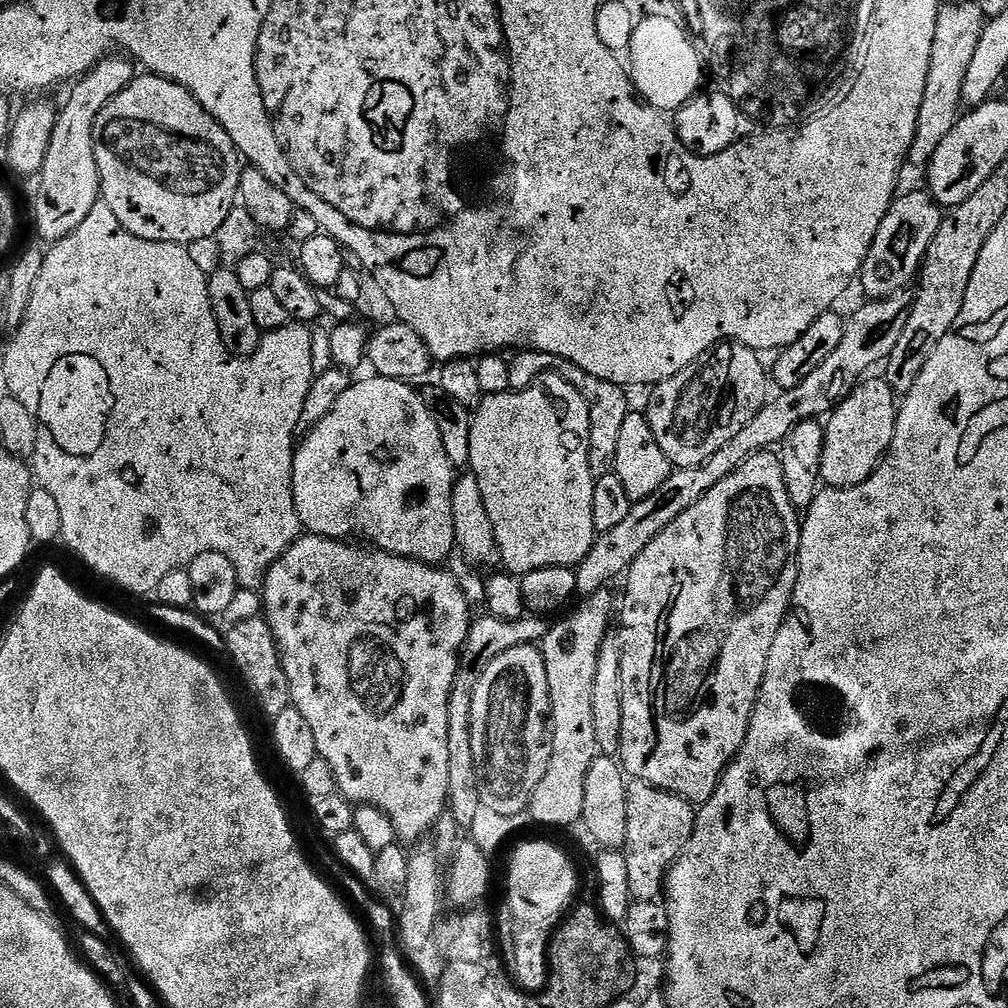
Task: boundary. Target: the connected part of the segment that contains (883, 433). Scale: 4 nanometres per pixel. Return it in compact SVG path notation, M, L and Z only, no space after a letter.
M865 379L849 396L832 409L824 424L824 449L820 479L830 488L858 486L874 474L883 460L890 442L894 442L898 397L887 379Z

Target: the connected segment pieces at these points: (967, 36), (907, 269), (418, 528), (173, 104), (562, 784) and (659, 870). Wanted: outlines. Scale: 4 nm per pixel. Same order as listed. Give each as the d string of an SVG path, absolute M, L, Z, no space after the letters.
M979 3L956 4L953 8L945 7L938 18L938 26L934 36L934 50L930 60L930 74L926 82L926 94L922 96L922 110L918 112L918 126L914 134L914 142L910 153L911 163L927 165L932 159L934 150L946 138L946 134L962 112L962 86L966 78L966 70L970 60L974 58L974 50L978 47L978 38L982 38L982 30L986 17Z
M927 191L897 195L890 210L886 210L886 218L882 218L878 234L874 234L870 254L866 254L866 262L860 268L858 278L868 298L881 300L905 291L917 279L924 255L928 252L930 242L934 242L934 234L938 234L938 226L944 217L940 205Z
M371 378L372 380L357 379L338 398L334 410L322 418L322 422L311 425L307 429L308 437L303 437L302 443L297 447L294 466L292 467L292 485L294 486L294 506L298 510L298 518L301 525L313 536L324 536L332 539L351 539L362 536L381 551L394 553L396 556L410 557L420 560L424 564L437 566L445 563L451 552L456 548L456 535L454 534L454 518L452 517L452 486L454 483L454 467L447 457L443 445L442 434L439 430L437 413L428 407L423 395L415 392L413 385L399 380L385 380L383 378Z
M140 75L132 79L130 86L126 86L126 90L122 90L122 94L118 94L109 102L106 110L102 110L102 114L98 114L98 122L94 122L94 162L98 162L102 203L110 206L110 210L114 210L114 218L118 218L118 222L122 222L125 230L143 240L187 246L199 239L215 237L216 231L222 226L222 222L226 222L226 214L230 214L230 210L237 207L240 194L242 157L236 151L230 134L226 134L226 130L222 130L219 122L190 95L186 88L176 84L173 80L167 80L165 76Z
M608 588L598 590L598 594L590 594L579 601L576 609L573 607L562 620L549 627L548 633L540 641L538 647L546 662L546 682L550 686L550 702L552 714L550 728L554 733L552 738L552 757L550 766L546 766L546 774L542 774L542 782L532 792L530 801L530 816L540 824L549 824L552 828L564 828L581 819L582 798L586 794L586 770L590 770L590 762L598 754L594 738L594 709L591 707L594 695L594 674L598 670L598 650L602 650L602 642L610 634L608 628L614 624L614 604Z
M628 780L626 794L626 842L623 846L626 858L626 874L630 881L630 894L633 901L659 901L666 888L668 871L680 856L681 850L690 842L696 825L697 809L686 798L673 792L662 790L645 780Z

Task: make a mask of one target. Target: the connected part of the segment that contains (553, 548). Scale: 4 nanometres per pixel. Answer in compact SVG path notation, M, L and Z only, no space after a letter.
M545 372L544 375L537 376L536 381L529 388L485 396L481 404L474 409L472 433L470 434L470 472L471 475L478 478L482 498L486 502L486 514L490 514L490 522L494 522L494 538L496 539L499 563L501 565L504 563L508 567L505 569L509 573L523 574L550 566L572 568L580 565L590 554L592 543L596 541L598 535L594 526L594 486L596 481L590 474L590 462L588 461L591 429L590 410L586 398L582 398L582 394L578 394L578 390L574 386L570 386L570 382L566 382L554 372Z

